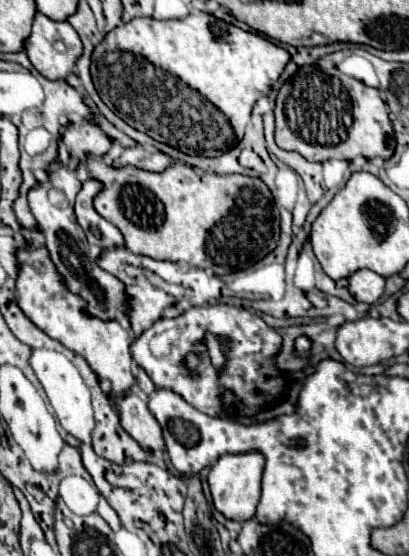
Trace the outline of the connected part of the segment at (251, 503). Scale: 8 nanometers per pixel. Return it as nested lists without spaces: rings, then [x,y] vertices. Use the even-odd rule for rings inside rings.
[[[258,449],[246,451],[246,453],[236,453],[236,455],[220,455],[220,459],[212,465],[208,483],[210,483],[210,493],[214,507],[224,513],[228,519],[236,521],[246,521],[256,515],[256,505],[260,501],[260,479],[264,471],[264,455]]]

